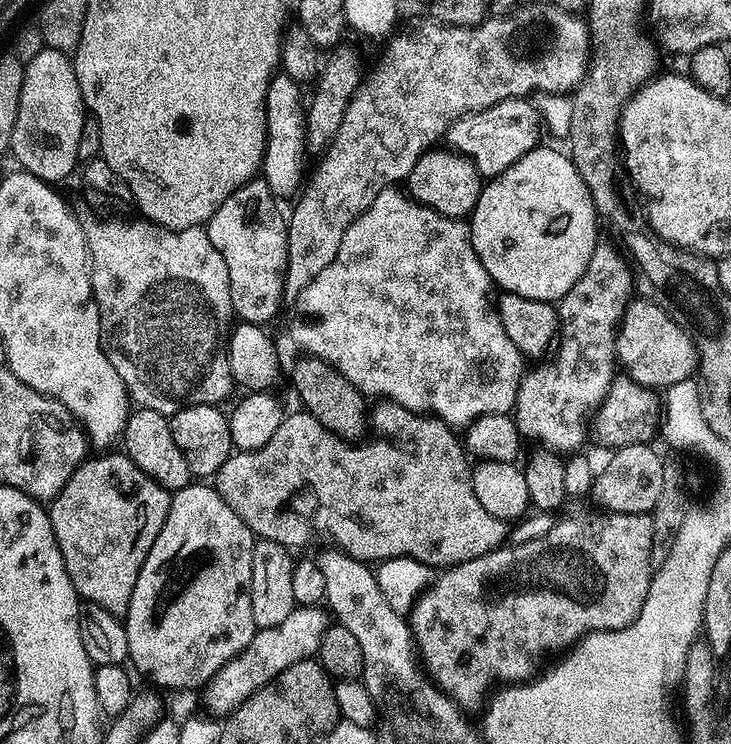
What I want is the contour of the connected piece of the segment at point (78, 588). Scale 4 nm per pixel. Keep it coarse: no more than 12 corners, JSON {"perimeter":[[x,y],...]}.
{"perimeter":[[96,454],[51,501],[81,601],[124,618],[172,497]]}

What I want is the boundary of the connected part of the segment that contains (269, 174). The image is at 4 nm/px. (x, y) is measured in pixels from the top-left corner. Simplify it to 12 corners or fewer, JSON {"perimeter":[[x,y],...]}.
{"perimeter":[[283,74],[266,90],[262,178],[295,197],[306,180],[308,113]]}

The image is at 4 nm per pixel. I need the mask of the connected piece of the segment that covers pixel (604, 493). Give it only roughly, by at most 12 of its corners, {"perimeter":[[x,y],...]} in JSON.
{"perimeter":[[651,443],[611,455],[588,495],[597,509],[652,512],[665,461]]}

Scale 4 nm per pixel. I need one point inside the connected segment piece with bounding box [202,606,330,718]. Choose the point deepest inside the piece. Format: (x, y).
(297, 638)

